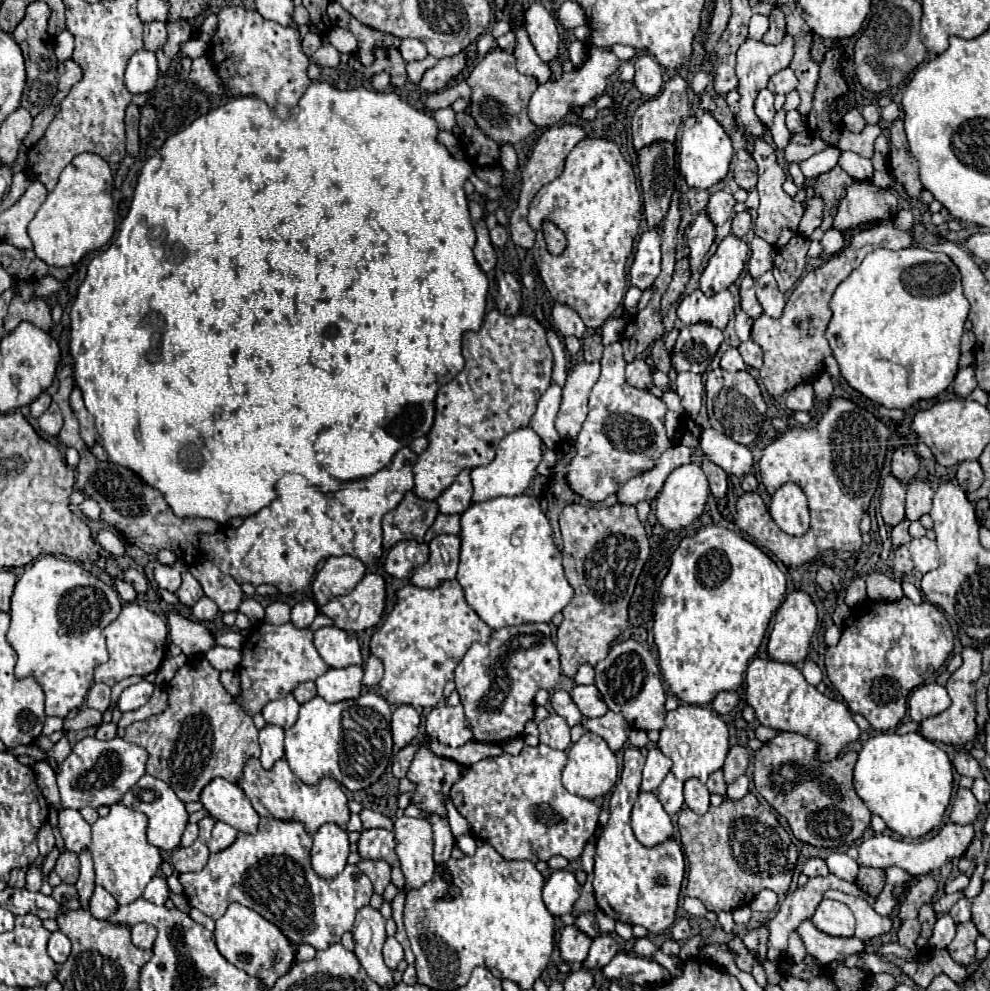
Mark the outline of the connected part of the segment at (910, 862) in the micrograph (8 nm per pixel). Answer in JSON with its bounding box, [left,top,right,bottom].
[856,822,974,874]

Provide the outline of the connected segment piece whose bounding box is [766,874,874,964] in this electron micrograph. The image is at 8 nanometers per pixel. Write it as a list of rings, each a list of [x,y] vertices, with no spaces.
[[[828,874],[828,876],[824,876],[824,878],[822,878],[822,876],[818,876],[818,878],[810,878],[808,884],[806,884],[804,888],[798,888],[798,890],[790,892],[790,894],[784,898],[784,902],[780,904],[778,914],[776,914],[776,916],[768,922],[768,926],[766,926],[766,928],[768,928],[768,950],[766,950],[766,958],[768,958],[772,964],[778,964],[778,960],[784,958],[786,948],[788,948],[788,936],[798,928],[798,924],[800,924],[802,920],[812,918],[812,914],[814,914],[814,910],[818,908],[818,904],[820,904],[820,900],[822,900],[824,892],[830,889],[836,889],[846,894],[854,894],[854,896],[862,896],[862,898],[868,900],[870,904],[874,902],[874,898],[868,896],[868,894],[864,894],[862,890],[858,890],[858,886],[856,886],[854,882],[840,880],[840,878],[836,878],[834,874]]]

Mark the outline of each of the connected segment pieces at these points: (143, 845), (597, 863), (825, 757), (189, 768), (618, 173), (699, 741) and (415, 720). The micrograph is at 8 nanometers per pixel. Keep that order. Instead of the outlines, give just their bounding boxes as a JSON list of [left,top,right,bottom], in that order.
[[92,804,162,906],[594,746,684,934],[746,658,860,762],[124,658,260,802],[528,138,642,330],[656,704,728,782],[392,706,420,748]]

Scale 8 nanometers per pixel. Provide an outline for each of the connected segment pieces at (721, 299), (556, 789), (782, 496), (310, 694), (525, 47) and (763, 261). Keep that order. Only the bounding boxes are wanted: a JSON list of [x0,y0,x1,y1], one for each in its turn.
[[678,290,734,330],[450,744,600,862],[770,484,810,536],[292,682,316,704],[514,28,550,84],[748,236,776,280]]

